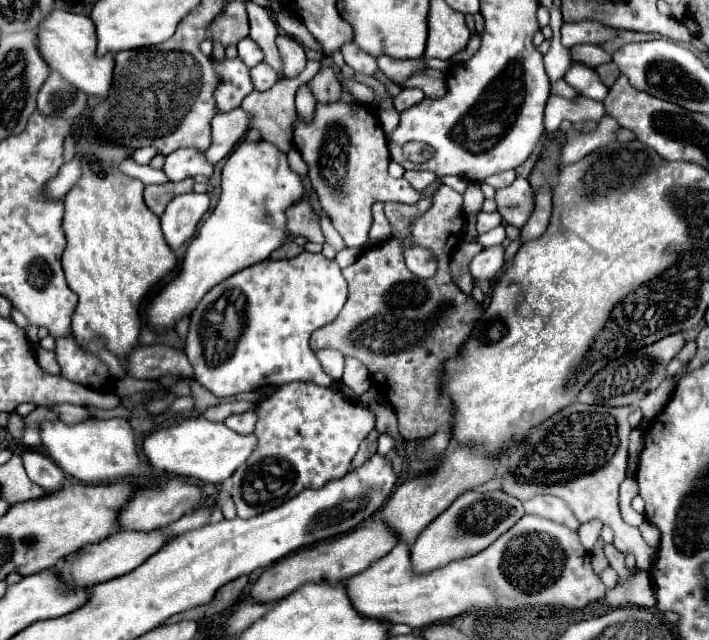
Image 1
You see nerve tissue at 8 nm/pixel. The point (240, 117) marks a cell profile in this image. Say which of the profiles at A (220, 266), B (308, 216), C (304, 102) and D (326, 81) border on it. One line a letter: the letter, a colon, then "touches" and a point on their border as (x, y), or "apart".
A: touches (233, 148)
B: apart
C: apart
D: apart

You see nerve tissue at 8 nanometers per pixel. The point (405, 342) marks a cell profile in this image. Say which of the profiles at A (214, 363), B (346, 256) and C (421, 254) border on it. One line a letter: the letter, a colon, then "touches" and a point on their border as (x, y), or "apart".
A: touches (337, 314)
B: touches (353, 262)
C: touches (429, 251)

